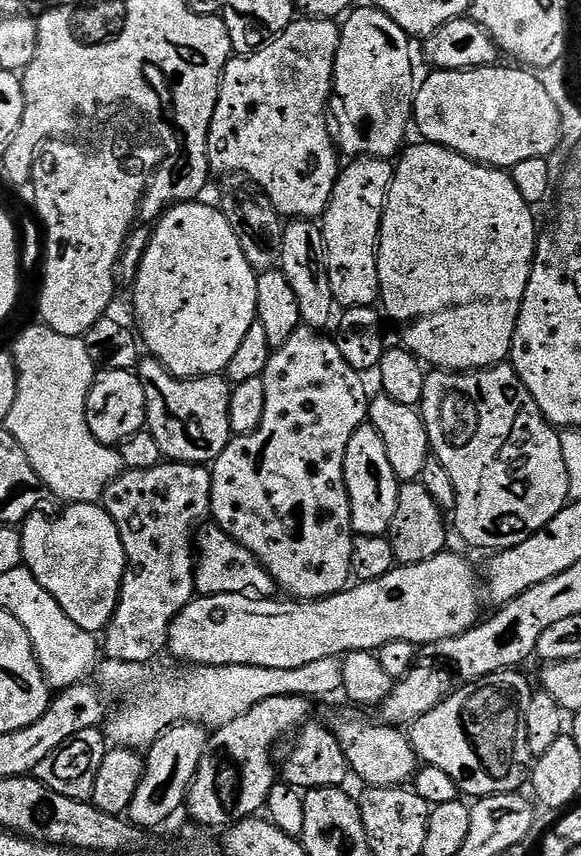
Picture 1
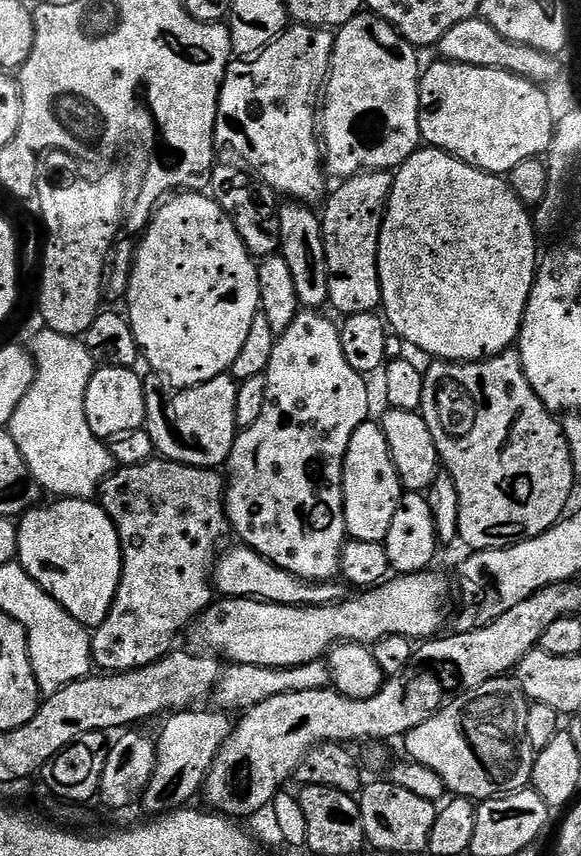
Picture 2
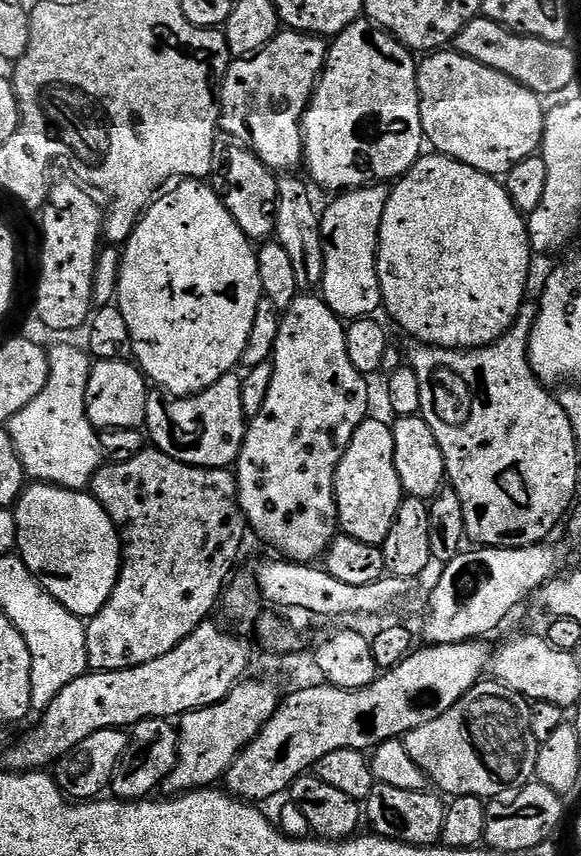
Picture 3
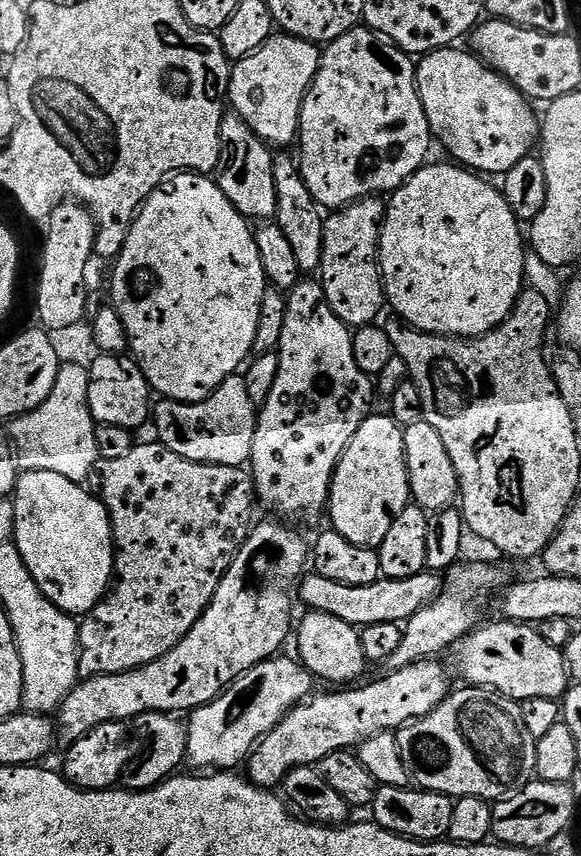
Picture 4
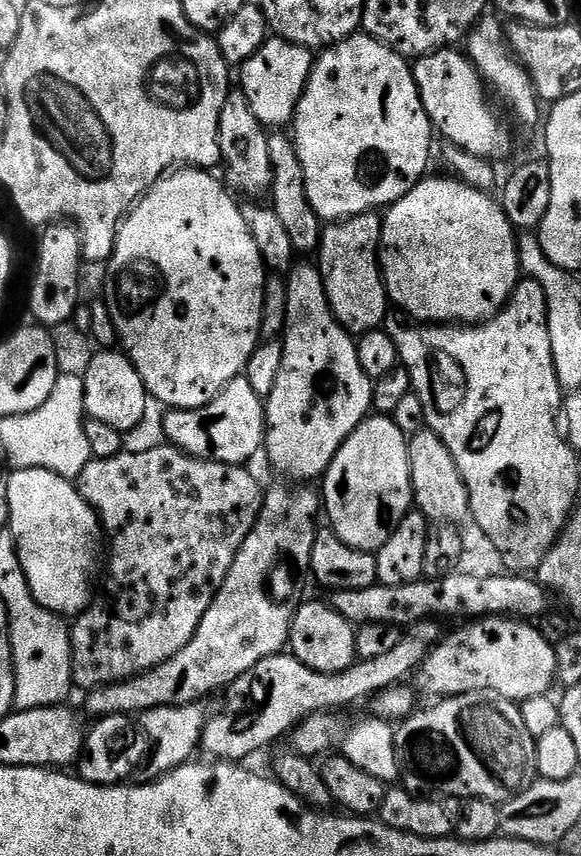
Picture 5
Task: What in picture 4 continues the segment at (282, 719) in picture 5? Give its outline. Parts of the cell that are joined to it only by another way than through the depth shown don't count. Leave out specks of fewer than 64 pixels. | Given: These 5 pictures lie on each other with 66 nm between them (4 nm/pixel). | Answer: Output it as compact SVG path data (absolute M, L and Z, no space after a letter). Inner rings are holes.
M458 562L453 568L448 569L439 598L418 610L418 614L411 616L403 625L404 637L398 650L394 650L394 654L388 659L389 669L395 670L402 666L410 666L414 662L439 657L439 652L447 653L463 636L476 631L476 615L483 610L486 600L491 598L492 591L500 580L500 572L492 564L464 563ZM273 658L263 660L258 666L254 666L249 672L244 672L230 687L224 691L214 702L196 709L187 717L188 730L188 754L187 763L193 764L196 770L236 770L251 757L254 749L264 737L269 736L280 725L280 719L287 712L292 711L298 704L304 703L313 695L314 677L303 664L292 660L280 660Z

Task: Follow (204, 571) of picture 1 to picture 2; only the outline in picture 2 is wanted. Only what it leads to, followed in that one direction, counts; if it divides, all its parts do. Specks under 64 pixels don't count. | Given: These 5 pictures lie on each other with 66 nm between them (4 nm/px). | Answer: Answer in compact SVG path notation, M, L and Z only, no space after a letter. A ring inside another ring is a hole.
M237 543L235 547L228 549L225 547L217 555L216 563L212 566L210 583L221 597L261 600L267 604L285 604L295 608L334 604L338 600L345 599L346 592L343 592L345 589L339 583L304 580L301 576L295 576L274 566L274 562L262 558L262 554L258 554L246 544Z

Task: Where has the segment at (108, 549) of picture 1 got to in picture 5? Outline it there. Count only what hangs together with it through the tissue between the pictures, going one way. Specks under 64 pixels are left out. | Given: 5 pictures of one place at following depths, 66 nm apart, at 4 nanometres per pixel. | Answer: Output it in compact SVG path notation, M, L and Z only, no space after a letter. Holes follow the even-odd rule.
M17 468L11 473L13 476L9 478L6 491L8 493L8 501L10 502L10 518L8 519L8 528L12 533L16 549L18 550L18 558L22 562L22 570L26 574L26 582L30 582L30 590L34 594L34 598L46 610L55 612L61 618L75 618L92 603L94 599L94 591L92 592L92 579L96 576L96 559L100 556L100 548L102 552L102 529L100 527L100 518L96 512L84 501L82 494L77 490L73 481L62 478L58 474L54 474L50 470L42 470L41 468Z

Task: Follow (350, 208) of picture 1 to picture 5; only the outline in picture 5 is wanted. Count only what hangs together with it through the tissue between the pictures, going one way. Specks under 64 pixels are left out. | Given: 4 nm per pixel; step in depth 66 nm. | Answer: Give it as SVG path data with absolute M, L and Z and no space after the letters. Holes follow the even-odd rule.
M367 212L361 216L351 216L349 220L332 222L323 229L318 249L318 267L326 290L326 298L332 307L336 321L352 334L375 332L383 325L390 312L388 289L384 287L384 278L380 267L380 235L384 229L381 217L376 212Z

